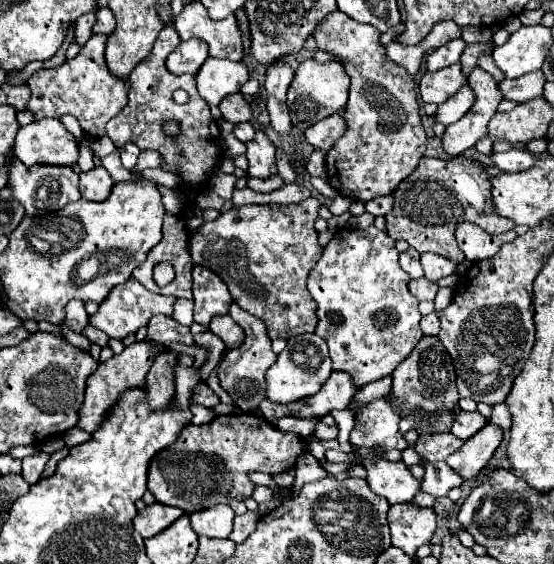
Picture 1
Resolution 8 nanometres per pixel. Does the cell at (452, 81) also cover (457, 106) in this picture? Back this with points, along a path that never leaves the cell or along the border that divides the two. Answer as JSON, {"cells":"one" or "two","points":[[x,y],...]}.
{"cells":"two","points":[[439,106],[442,105],[442,103],[448,101],[448,99],[451,99],[453,96],[455,96],[456,93],[459,93],[460,89],[467,84]]}

